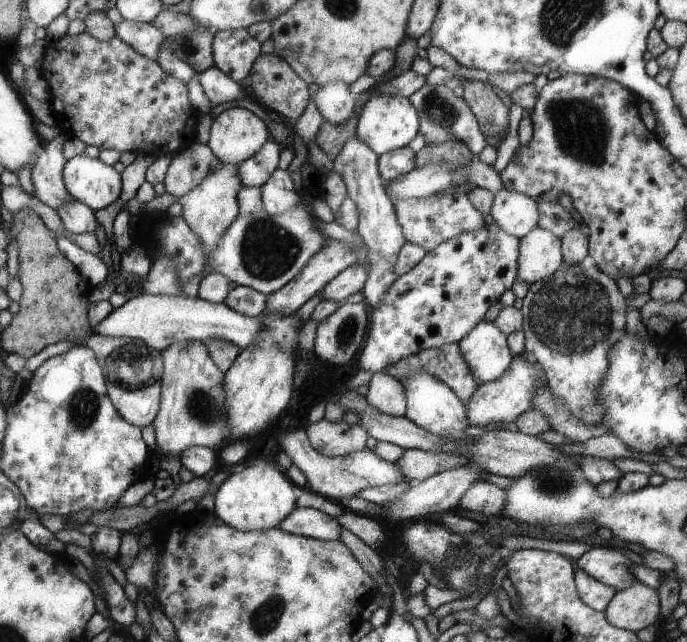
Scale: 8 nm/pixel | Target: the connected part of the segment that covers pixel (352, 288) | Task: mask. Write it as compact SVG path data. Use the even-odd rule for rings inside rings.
M355 263L334 276L318 295L321 300L345 301L348 296L352 296L355 292L362 290L368 275L369 271L366 268L366 264Z

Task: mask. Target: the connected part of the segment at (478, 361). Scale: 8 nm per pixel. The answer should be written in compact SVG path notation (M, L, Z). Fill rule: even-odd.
M485 318L474 326L472 330L462 338L461 350L465 354L465 358L469 362L469 366L473 368L474 375L484 382L493 381L494 378L504 376L513 362L514 354L510 350L508 336L496 323L487 321Z

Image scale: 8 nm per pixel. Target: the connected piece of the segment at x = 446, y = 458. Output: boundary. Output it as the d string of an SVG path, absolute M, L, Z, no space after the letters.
M404 449L404 454L394 462L408 481L424 482L431 476L468 463L466 454L446 454L446 452L430 452L430 450Z

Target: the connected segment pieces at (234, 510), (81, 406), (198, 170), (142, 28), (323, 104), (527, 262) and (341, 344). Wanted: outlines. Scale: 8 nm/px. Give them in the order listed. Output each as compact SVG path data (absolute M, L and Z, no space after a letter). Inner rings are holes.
M250 456L244 464L245 468L240 472L232 472L220 484L215 493L212 518L241 531L277 529L278 524L297 507L294 484L276 468L272 460Z
M76 345L74 348L70 348L68 352L52 356L42 362L33 372L32 380L25 386L20 400L8 409L10 410L9 428L5 434L5 456L1 460L1 471L18 486L22 496L26 498L28 506L38 517L44 516L44 514L60 514L60 516L68 517L71 512L86 510L86 508L95 511L111 509L119 504L118 500L126 492L128 486L132 486L138 480L153 476L155 472L155 468L152 466L153 454L150 452L150 448L146 446L143 428L134 426L133 423L126 422L126 419L122 418L116 404L108 395L106 378L104 378L104 372L102 372L100 364L98 364L97 354L89 346Z
M193 143L173 157L164 177L164 186L168 194L182 198L212 172L222 162L213 155L207 144Z
M122 20L116 22L114 28L116 28L116 35L129 43L134 50L145 55L146 58L158 60L158 52L165 36L154 25Z
M330 81L316 90L314 102L326 121L334 126L342 126L354 118L358 110L358 97L350 92L349 84Z
M533 228L530 234L520 239L520 265L517 280L529 285L552 276L564 265L561 238L549 230Z
M345 302L319 322L314 344L315 356L329 366L348 364L359 356L360 345L367 340L370 325L366 302Z

